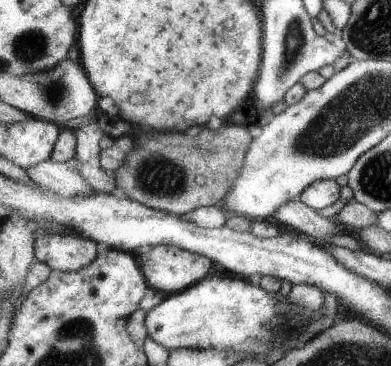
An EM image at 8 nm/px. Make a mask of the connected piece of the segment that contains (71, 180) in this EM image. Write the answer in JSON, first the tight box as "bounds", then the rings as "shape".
{"bounds":[27,159,94,197],"shape":[[[49,159],[37,167],[29,168],[27,172],[34,184],[64,197],[76,197],[94,192],[94,188],[84,180],[80,172],[67,163]]]}

